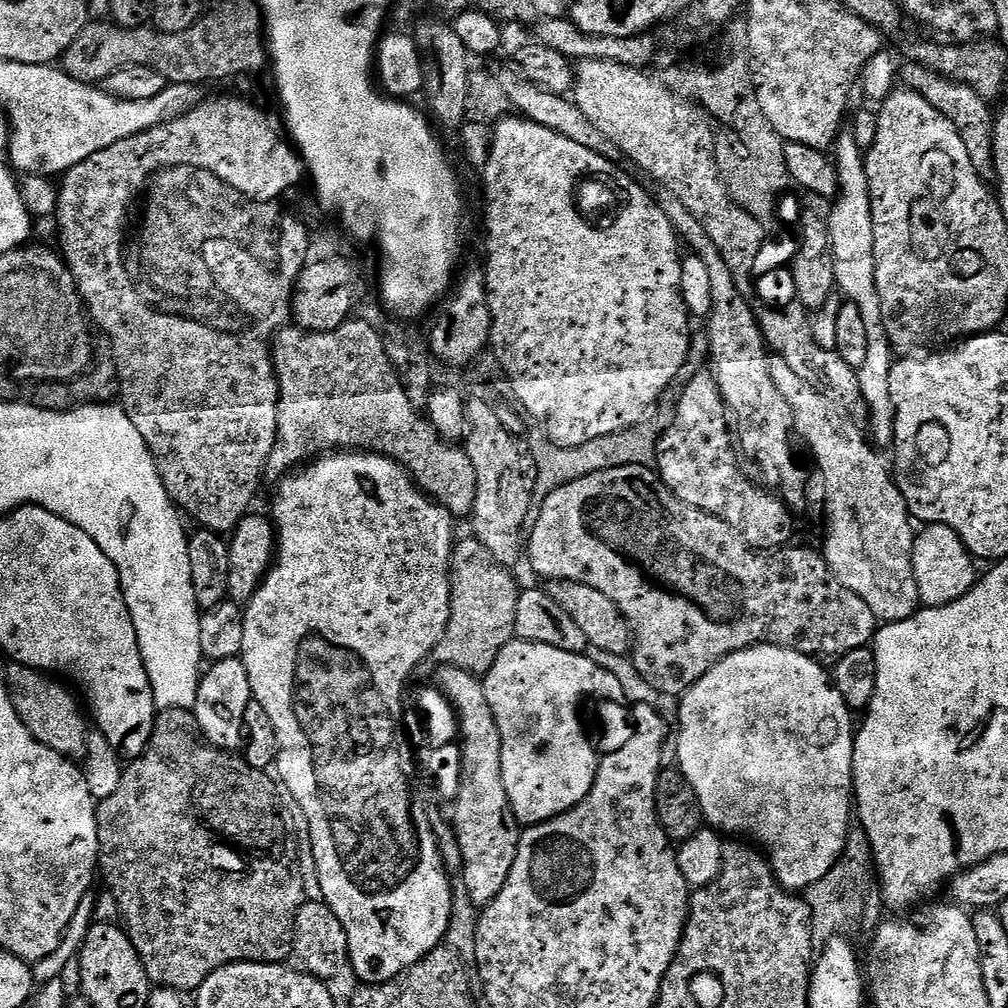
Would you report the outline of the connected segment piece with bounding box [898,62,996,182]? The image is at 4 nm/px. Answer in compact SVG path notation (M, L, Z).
M904 62L900 65L899 83L911 92L920 92L934 110L942 110L954 126L958 126L958 134L962 134L962 142L966 142L966 150L970 150L970 162L974 162L974 170L986 182L991 181L996 175L996 160L992 156L994 150L994 130L996 122L994 119L993 105L983 100L969 84L959 84L957 80L946 78L934 70L930 70L921 64Z

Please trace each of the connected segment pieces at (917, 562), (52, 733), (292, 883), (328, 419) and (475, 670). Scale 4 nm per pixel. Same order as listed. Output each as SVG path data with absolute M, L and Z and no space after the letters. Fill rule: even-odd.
M930 524L917 531L912 561L920 599L930 608L946 606L962 598L962 594L970 591L978 579L977 561L958 533L945 524Z
M15 662L9 663L7 666L9 667L6 669L8 696L14 702L14 710L22 718L26 730L30 730L30 734L34 734L34 738L38 742L50 746L50 750L54 750L58 754L69 758L83 757L87 746L90 724L86 719L86 712L81 701L79 699L76 701L63 688L65 685L49 673L40 672L37 668Z
M165 708L157 715L156 728L143 754L135 757L123 769L118 790L96 806L98 822L98 842L100 843L99 871L108 879L108 888L116 899L119 919L127 932L134 950L144 963L144 969L153 985L177 988L185 994L195 993L206 982L214 970L225 968L227 964L243 965L247 962L284 962L294 952L292 935L296 929L296 915L303 904L323 901L322 886L316 883L318 870L314 862L314 850L310 838L310 826L302 806L283 787L279 779L268 777L262 768L255 768L244 761L243 755L223 752L209 744L201 735L195 715L187 708Z
M350 318L342 326L338 326L336 332L309 332L303 338L300 344L300 388L281 387L280 401L278 402L278 434L274 442L274 450L268 459L268 467L266 469L267 479L273 482L279 481L281 478L297 471L301 466L307 465L309 462L320 459L321 456L327 456L335 453L337 450L355 450L357 452L377 452L380 456L390 456L398 461L405 470L412 475L412 481L419 486L424 493L431 496L437 504L441 504L447 512L451 512L453 517L464 518L471 517L472 507L476 502L478 494L478 474L474 474L474 462L470 462L467 451L459 443L444 440L438 434L436 427L428 421L427 415L421 409L415 408L410 402L410 398L406 398L406 390L400 381L400 375L396 372L396 367L390 362L388 357L388 346L385 337L380 337L380 332L372 324L367 324L364 320L356 320Z
M475 538L467 539L462 541L461 544L459 541L452 549L452 566L450 569L452 613L450 614L450 622L446 626L446 634L433 650L430 660L431 663L436 663L436 666L445 664L458 666L472 676L482 678L490 670L490 666L494 666L494 658L498 658L500 651L516 635L514 614L518 611L518 598L522 588L521 585L516 585L516 580L512 577L515 575L509 569L503 568L494 558L494 554L490 554L490 550L486 550L486 546L482 546L482 542L478 542Z

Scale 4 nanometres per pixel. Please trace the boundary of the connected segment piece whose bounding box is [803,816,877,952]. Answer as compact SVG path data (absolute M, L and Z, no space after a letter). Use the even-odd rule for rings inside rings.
M858 816L851 820L848 829L847 845L840 861L831 868L830 874L826 878L819 879L812 887L805 889L803 893L804 901L810 906L812 914L813 935L812 949L816 952L824 950L833 937L843 933L844 929L854 925L857 921L863 920L868 912L868 906L875 904L877 897L868 896L868 880L870 874L874 872L874 857L870 846L869 835ZM876 899L876 900L875 900Z

